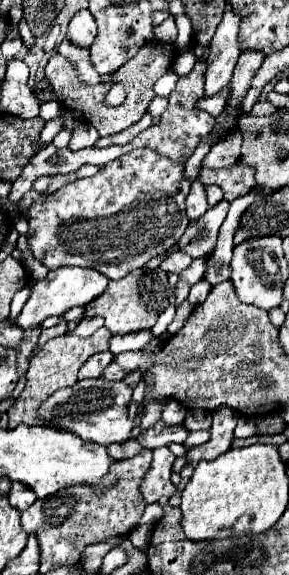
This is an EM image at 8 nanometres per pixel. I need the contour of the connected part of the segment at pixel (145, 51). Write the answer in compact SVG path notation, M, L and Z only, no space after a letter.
M148 43L143 46L143 49L141 49L131 61L127 61L127 63L115 73L115 77L113 77L113 81L123 83L125 89L127 89L127 101L125 101L121 107L107 107L107 105L103 103L103 97L105 97L105 93L109 91L111 83L85 85L85 83L77 77L75 65L73 65L69 59L65 59L63 55L59 55L59 53L55 53L55 55L49 59L49 63L47 63L47 67L45 67L45 77L49 79L53 91L57 93L59 103L61 103L65 109L75 111L75 113L81 113L81 115L99 131L101 137L107 137L107 135L111 135L111 133L119 133L119 131L131 127L133 123L137 123L137 121L145 115L147 105L149 105L151 99L155 97L153 85L155 85L155 81L157 81L161 75L165 75L165 73L169 71L169 67L171 67L171 63L173 63L174 55L174 49L170 50L168 47L164 47L159 43Z

